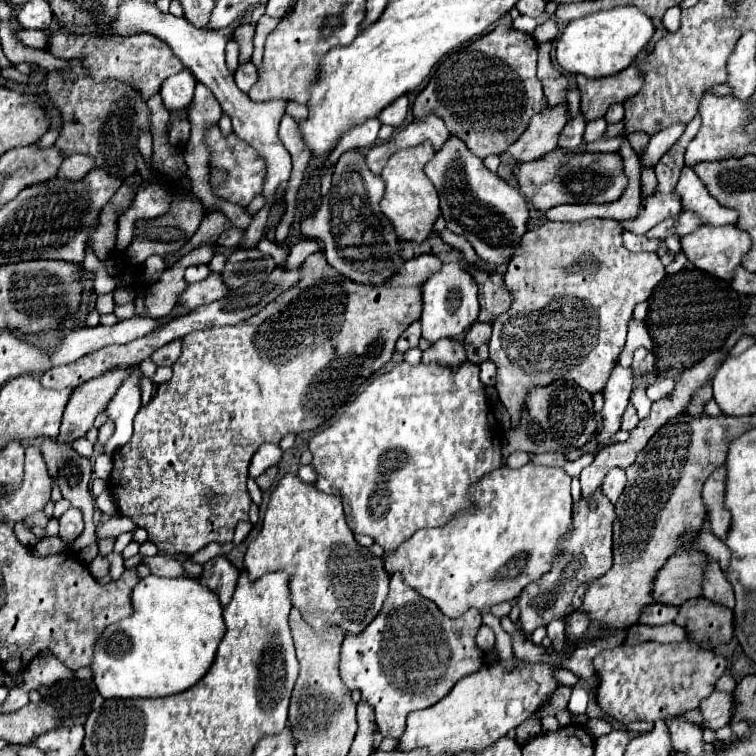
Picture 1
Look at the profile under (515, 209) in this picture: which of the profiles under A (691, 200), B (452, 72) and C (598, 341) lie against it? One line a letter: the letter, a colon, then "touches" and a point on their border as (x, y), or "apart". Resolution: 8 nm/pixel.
A: apart
B: touches (466, 146)
C: touches (520, 243)

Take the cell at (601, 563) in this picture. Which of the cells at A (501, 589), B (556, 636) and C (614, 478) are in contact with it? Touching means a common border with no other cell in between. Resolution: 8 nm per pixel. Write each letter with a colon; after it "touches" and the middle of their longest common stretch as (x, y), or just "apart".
A: touches (554, 559)
B: touches (554, 619)
C: touches (607, 498)

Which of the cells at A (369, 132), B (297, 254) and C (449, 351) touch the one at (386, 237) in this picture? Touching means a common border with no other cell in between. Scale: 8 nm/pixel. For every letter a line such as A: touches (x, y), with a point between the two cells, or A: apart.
A: touches (346, 151)
B: touches (316, 240)
C: apart

